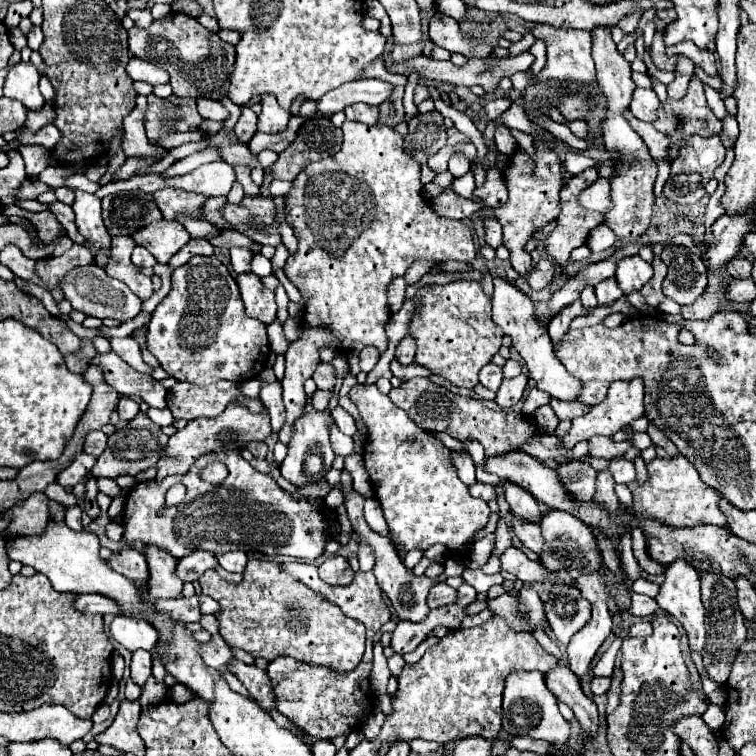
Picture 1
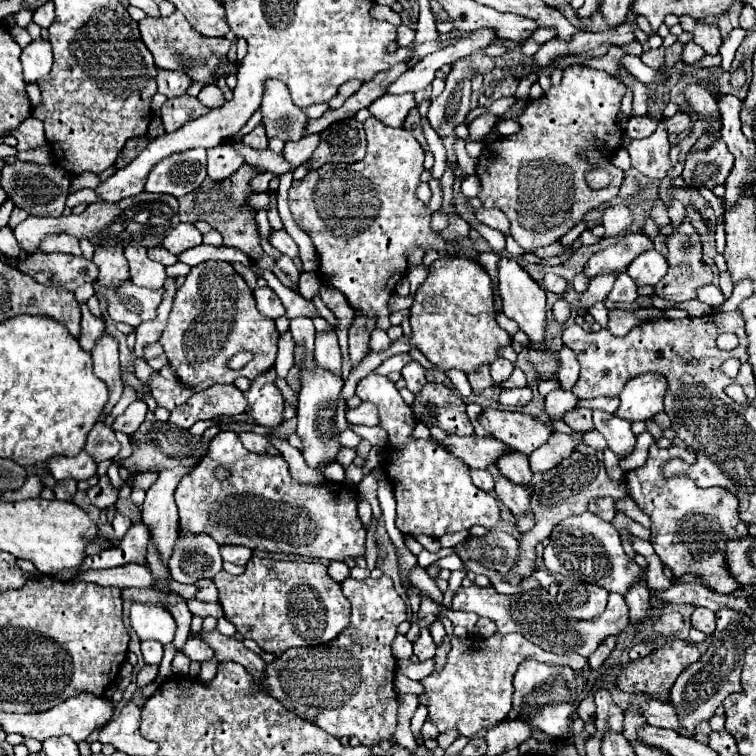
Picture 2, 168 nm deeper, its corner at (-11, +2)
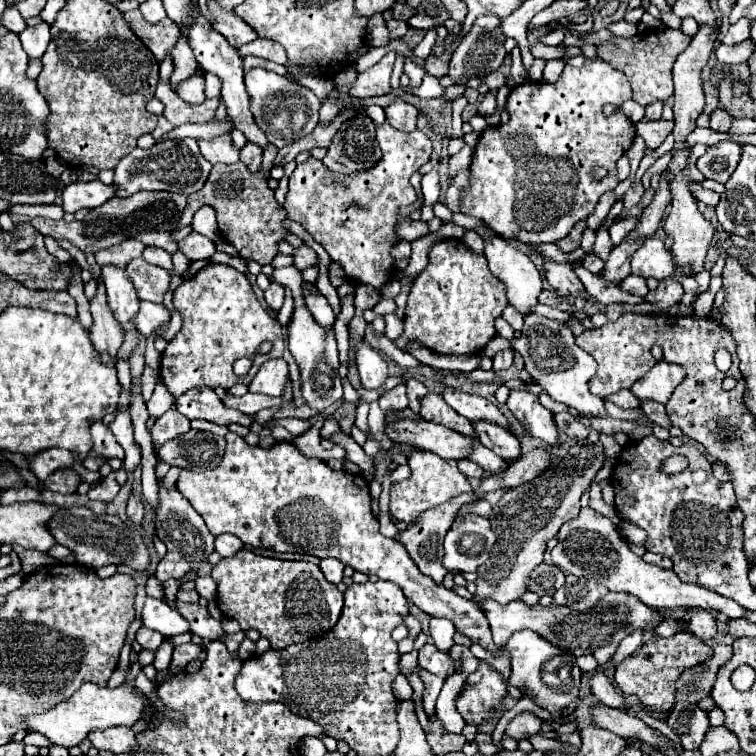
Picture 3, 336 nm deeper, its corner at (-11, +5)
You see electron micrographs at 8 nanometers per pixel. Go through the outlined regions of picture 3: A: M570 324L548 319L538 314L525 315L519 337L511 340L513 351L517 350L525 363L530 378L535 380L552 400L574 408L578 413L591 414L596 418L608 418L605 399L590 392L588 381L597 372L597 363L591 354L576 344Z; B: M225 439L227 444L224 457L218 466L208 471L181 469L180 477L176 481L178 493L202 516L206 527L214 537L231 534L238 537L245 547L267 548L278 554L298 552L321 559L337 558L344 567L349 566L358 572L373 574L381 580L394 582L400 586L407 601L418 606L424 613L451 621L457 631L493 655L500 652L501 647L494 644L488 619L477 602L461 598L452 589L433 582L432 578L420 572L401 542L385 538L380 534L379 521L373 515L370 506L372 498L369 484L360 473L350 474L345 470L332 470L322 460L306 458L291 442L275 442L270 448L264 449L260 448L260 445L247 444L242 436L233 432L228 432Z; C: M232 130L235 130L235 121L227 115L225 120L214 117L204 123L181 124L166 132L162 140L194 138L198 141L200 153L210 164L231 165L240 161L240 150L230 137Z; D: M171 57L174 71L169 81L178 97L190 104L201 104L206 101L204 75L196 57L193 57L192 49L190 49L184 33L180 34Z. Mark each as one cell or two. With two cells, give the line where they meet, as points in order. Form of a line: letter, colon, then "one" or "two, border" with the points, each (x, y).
A: one
B: one
C: two, border (229, 134), (224, 133), (212, 139), (201, 138), (197, 140)
D: two, border (200, 72), (185, 77), (175, 88)

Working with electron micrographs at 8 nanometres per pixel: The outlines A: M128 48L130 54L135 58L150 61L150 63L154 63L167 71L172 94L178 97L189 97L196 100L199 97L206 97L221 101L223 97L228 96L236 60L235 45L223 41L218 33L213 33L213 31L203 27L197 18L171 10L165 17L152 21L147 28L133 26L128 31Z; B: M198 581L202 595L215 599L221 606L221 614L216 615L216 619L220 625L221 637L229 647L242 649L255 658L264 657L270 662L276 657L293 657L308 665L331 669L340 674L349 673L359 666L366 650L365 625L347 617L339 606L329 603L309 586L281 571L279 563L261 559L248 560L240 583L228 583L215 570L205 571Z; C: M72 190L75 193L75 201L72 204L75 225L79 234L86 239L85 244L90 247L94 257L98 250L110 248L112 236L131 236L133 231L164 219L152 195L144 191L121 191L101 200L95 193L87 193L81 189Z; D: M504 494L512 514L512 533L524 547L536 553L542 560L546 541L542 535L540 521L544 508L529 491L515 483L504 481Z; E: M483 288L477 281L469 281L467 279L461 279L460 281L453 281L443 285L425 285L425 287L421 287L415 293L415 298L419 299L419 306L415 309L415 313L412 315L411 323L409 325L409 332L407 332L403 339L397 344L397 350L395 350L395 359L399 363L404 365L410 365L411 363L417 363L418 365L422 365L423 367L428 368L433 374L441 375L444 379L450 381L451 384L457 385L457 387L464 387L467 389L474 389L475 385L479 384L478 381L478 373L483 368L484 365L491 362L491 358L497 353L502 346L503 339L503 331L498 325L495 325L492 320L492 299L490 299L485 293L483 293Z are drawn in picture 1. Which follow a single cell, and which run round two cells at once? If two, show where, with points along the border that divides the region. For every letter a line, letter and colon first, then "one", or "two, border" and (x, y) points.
A: one
B: one
C: two, border (102, 200), (101, 218), (105, 229), (112, 235)
D: two, border (512, 516), (516, 515), (525, 520), (539, 522)
E: two, border (406, 333), (412, 336), (416, 344), (414, 361)

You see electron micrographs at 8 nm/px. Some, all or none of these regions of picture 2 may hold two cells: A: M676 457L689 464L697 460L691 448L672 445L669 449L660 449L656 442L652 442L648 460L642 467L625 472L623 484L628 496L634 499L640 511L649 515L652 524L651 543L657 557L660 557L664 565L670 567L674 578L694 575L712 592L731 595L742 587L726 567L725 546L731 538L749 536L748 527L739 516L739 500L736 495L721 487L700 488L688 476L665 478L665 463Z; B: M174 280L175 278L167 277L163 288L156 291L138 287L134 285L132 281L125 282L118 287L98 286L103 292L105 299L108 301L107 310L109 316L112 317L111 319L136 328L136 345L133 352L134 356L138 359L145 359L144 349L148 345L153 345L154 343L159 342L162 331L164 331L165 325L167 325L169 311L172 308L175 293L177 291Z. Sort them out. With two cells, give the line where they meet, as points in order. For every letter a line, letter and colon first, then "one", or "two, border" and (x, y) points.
A: one
B: two, border (163, 288), (155, 318), (145, 321), (136, 328)

